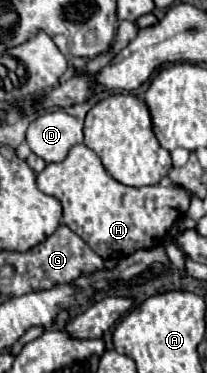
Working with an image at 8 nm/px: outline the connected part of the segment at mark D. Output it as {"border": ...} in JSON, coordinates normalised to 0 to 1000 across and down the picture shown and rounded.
{"border":[[[227,298],[198,303],[130,346],[130,383],[169,416],[217,437],[285,437],[324,421],[333,399],[401,378],[401,330],[314,298]]]}

